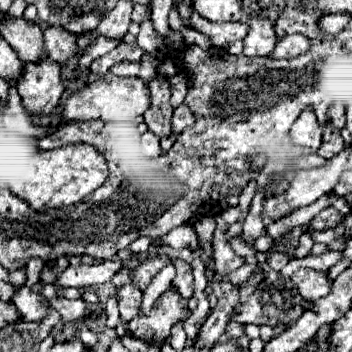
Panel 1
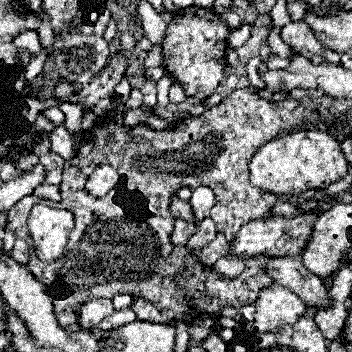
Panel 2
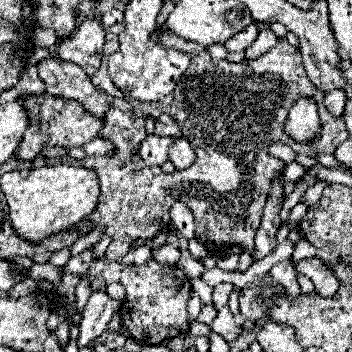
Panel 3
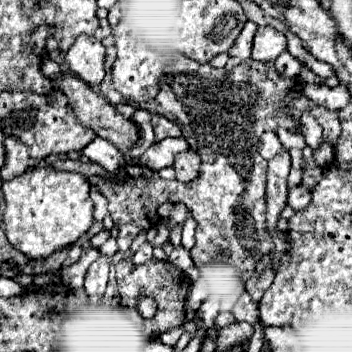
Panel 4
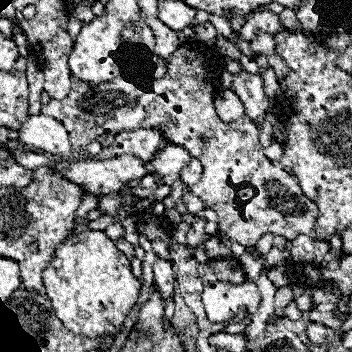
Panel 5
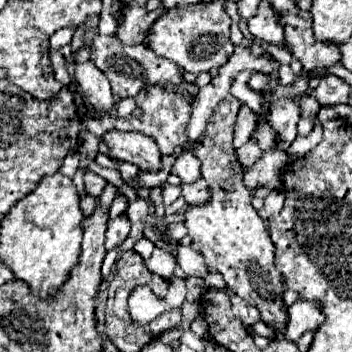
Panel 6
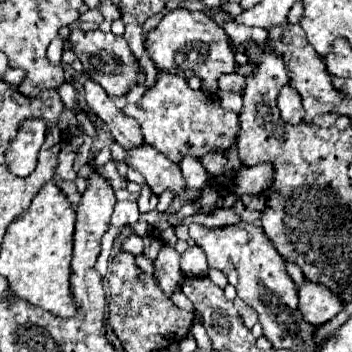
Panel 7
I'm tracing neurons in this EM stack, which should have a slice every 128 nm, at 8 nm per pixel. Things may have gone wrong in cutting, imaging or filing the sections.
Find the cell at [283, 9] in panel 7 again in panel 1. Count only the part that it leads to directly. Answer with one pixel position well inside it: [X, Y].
[261, 41]

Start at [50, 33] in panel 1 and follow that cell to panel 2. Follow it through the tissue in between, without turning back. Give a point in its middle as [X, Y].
[275, 304]

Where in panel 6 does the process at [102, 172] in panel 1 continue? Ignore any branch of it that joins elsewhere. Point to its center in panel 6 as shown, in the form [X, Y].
[40, 240]

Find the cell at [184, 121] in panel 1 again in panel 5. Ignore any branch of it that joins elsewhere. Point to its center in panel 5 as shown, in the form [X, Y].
[142, 143]

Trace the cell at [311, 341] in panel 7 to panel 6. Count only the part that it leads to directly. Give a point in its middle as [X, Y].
[228, 232]

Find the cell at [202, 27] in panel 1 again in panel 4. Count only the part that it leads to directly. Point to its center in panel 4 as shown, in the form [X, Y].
[244, 44]

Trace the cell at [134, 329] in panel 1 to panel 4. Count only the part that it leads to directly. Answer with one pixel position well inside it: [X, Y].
[169, 286]

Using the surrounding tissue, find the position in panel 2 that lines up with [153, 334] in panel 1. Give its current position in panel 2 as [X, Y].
[195, 17]

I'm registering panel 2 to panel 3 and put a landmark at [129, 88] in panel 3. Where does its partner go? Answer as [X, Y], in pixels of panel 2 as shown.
[225, 263]

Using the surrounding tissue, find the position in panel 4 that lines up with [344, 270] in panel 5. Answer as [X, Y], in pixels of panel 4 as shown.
[264, 347]

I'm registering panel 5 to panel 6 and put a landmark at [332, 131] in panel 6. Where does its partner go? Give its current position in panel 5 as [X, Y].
[281, 52]

